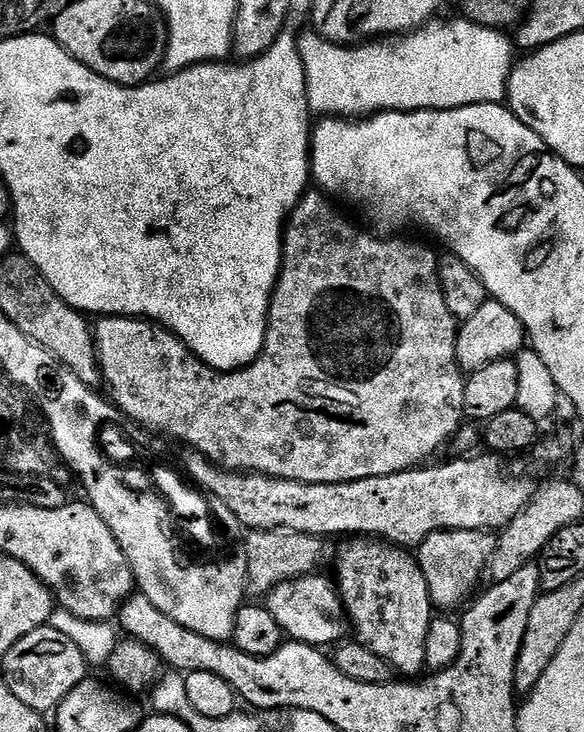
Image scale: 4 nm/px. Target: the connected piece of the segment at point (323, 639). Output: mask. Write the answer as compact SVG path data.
M320 575L300 576L296 580L282 582L273 592L268 593L266 606L270 614L278 618L278 626L282 626L285 637L313 646L335 645L344 638L339 636L349 635L350 621L335 583L329 577L327 580Z

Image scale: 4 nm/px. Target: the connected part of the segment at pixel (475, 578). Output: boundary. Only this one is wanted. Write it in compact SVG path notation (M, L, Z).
M491 531L432 532L430 538L423 540L415 549L414 555L420 564L422 574L426 574L433 605L437 609L456 608L464 603L467 605L477 595L481 587L480 579L485 579L488 563L495 549L496 536Z

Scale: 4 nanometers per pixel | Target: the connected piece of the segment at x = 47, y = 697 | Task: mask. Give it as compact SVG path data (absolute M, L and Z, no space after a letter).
M51 626L34 630L34 634L26 634L26 638L22 638L22 642L15 644L10 654L6 654L2 668L2 679L10 686L10 690L14 690L14 695L26 702L30 710L41 714L55 713L70 690L81 684L90 671L84 652L78 650L78 646L74 646L66 634Z

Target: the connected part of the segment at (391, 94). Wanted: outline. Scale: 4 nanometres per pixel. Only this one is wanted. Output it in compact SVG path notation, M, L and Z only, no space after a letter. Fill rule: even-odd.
M463 18L457 20L444 20L439 22L429 22L423 28L418 28L403 34L397 34L387 38L376 38L371 42L361 43L359 46L345 46L330 42L325 36L309 30L305 36L299 37L300 57L304 63L304 73L306 74L306 90L308 91L308 106L313 113L317 112L320 118L367 118L374 116L378 112L445 112L451 108L465 108L471 104L498 104L508 95L508 79L512 74L514 67L514 44L511 39L508 40L503 31L498 28L487 28L478 26L474 22Z

